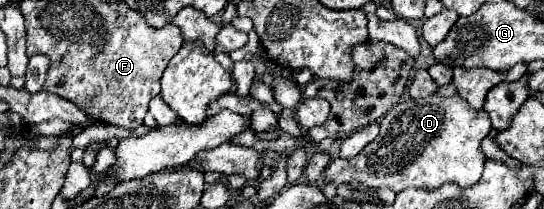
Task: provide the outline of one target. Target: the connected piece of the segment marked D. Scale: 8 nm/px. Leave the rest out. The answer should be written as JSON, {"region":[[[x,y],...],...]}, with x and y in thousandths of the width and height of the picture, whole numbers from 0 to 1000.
{"region":[[[789,459],[789,469],[748,469],[737,478],[733,498],[726,498],[697,584],[697,651],[678,679],[653,756],[645,766],[631,766],[619,756],[616,775],[608,775],[597,813],[594,871],[634,871],[645,880],[649,861],[664,871],[675,900],[719,900],[722,919],[737,919],[744,900],[803,900],[811,880],[822,871],[840,871],[847,900],[869,890],[881,871],[884,852],[884,813],[892,785],[892,746],[884,737],[884,670],[888,651],[895,651],[903,632],[903,584],[899,584],[899,545],[892,545],[892,526],[873,526],[866,517],[855,469],[847,459],[825,459],[825,469],[811,469],[811,459]]]}

